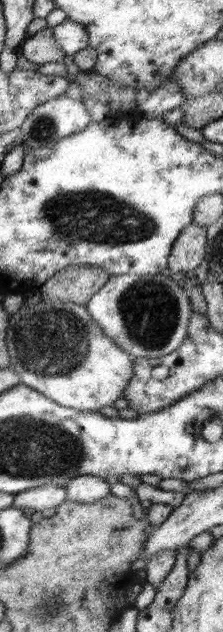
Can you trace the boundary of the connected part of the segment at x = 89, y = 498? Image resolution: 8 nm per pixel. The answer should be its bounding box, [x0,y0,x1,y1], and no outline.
[65,475,111,503]

